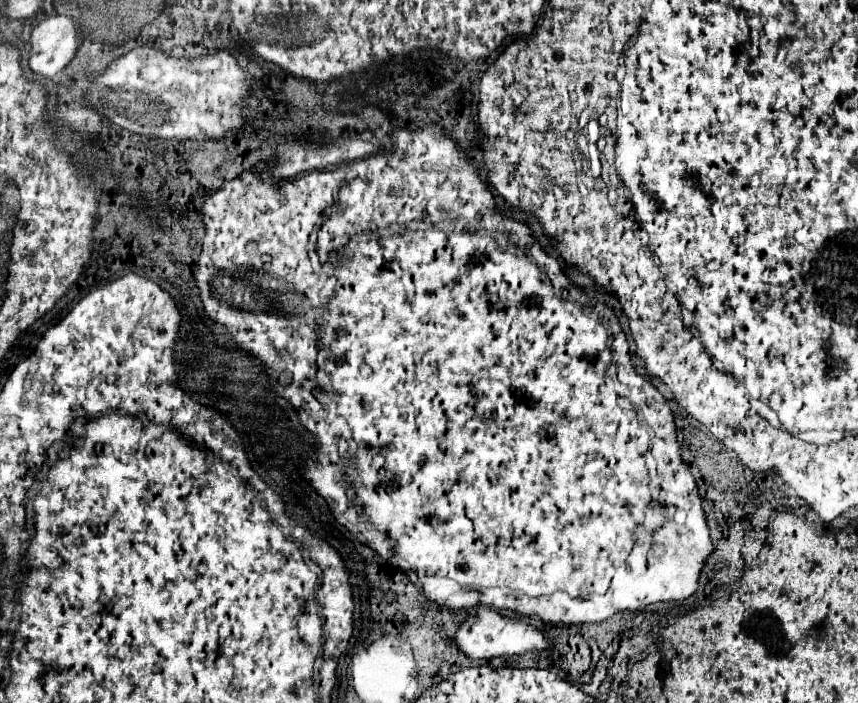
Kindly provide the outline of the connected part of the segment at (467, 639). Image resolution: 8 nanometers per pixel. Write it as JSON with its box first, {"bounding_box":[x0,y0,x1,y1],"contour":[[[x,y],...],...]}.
{"bounding_box":[452,607,554,659],"contour":[[[476,607],[476,611],[452,635],[452,641],[470,659],[492,659],[492,657],[502,657],[502,655],[512,657],[512,655],[524,655],[528,651],[544,651],[544,649],[554,647],[542,629],[526,621],[504,617],[486,607]]]}

